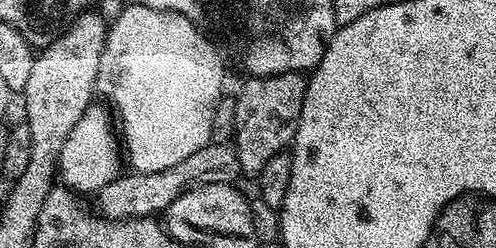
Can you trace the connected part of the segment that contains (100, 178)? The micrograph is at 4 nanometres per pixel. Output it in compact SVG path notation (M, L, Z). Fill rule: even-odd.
M94 104L84 110L78 123L71 128L71 133L63 142L63 149L60 152L57 175L60 183L66 189L83 196L89 193L89 195L96 194L111 180L120 177L123 170L121 167L121 162L123 166L121 146L115 135L115 122L112 113L106 105L101 105Z

